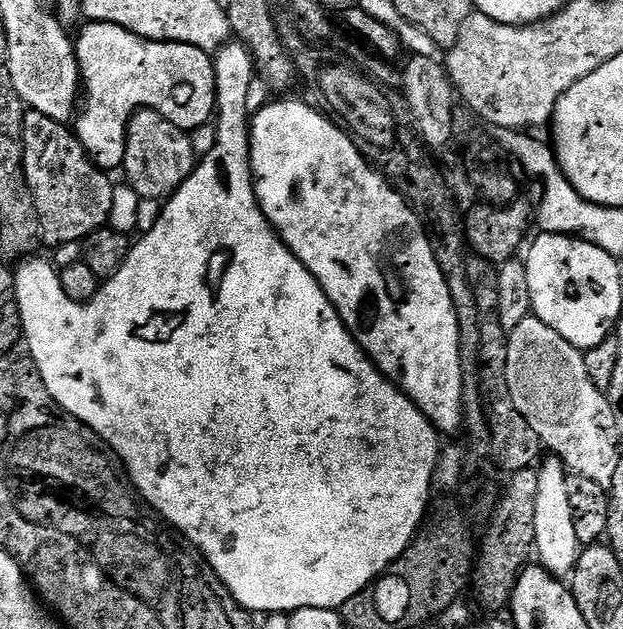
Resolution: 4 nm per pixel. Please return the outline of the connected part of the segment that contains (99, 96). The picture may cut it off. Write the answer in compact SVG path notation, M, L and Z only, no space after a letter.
M87 21L85 25L74 42L84 97L72 129L100 170L114 172L121 167L126 128L139 110L160 112L187 132L199 130L215 117L216 72L207 51L183 42L154 42L107 22Z

